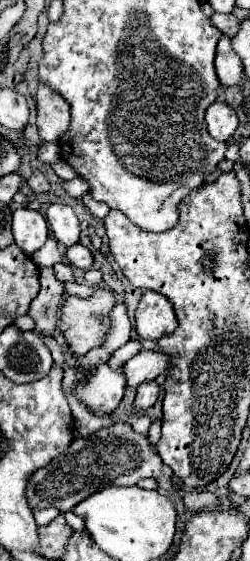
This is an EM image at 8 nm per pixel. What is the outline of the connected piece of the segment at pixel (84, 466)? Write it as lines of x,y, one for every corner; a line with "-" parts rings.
117,422
97,430
89,438
75,438
65,454
57,456
57,460
51,460
49,466
33,472
27,480
27,502
31,510
55,506
61,512
67,512
101,488
131,486
141,478
155,478
161,482
163,490
169,490
171,476
171,470
149,444
147,434
137,434
129,424

